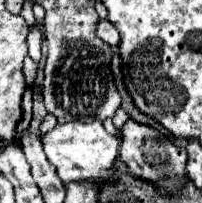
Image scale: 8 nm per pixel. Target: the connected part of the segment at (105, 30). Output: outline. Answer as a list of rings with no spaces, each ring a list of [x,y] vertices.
[[[98,20],[96,34],[98,34],[98,38],[102,38],[110,46],[118,46],[120,44],[120,34],[108,20]]]

